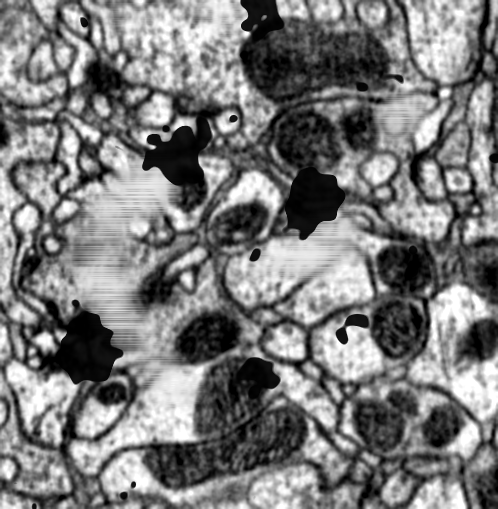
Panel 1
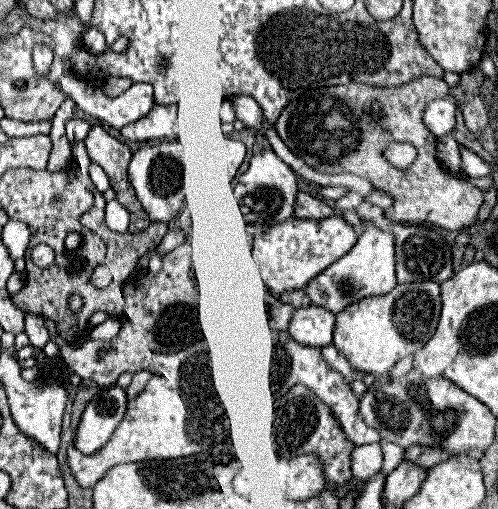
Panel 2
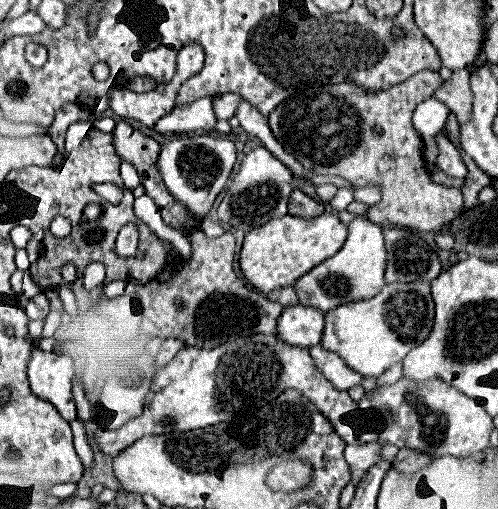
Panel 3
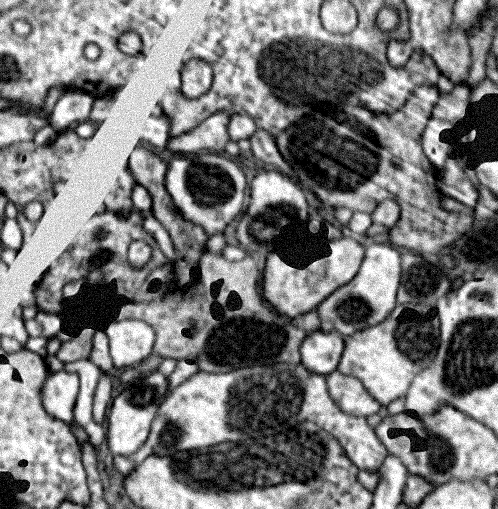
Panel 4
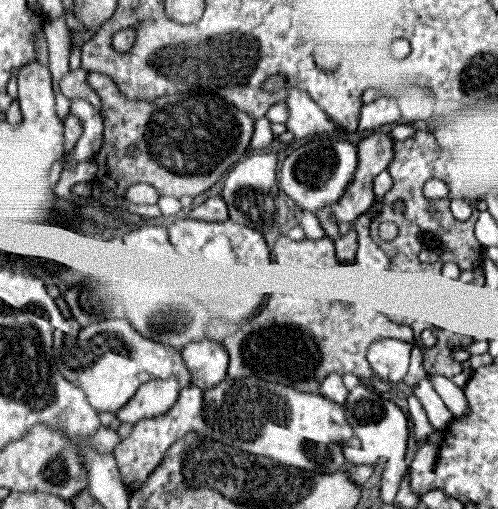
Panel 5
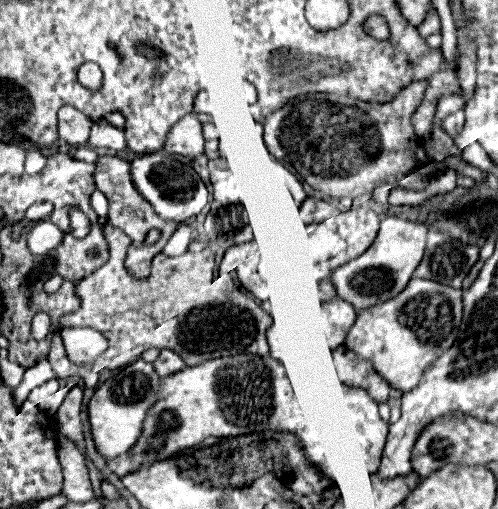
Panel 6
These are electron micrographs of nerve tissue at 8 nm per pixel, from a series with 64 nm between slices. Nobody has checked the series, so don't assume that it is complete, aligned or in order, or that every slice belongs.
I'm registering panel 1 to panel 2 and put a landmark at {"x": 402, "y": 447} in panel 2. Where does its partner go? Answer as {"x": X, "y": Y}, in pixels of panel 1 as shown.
{"x": 390, "y": 461}

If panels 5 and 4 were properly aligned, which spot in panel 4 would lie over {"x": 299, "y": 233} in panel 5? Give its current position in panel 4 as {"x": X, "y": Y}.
{"x": 233, "y": 250}

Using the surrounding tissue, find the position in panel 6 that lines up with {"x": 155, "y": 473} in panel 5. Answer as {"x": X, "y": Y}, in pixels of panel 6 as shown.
{"x": 316, "y": 459}

